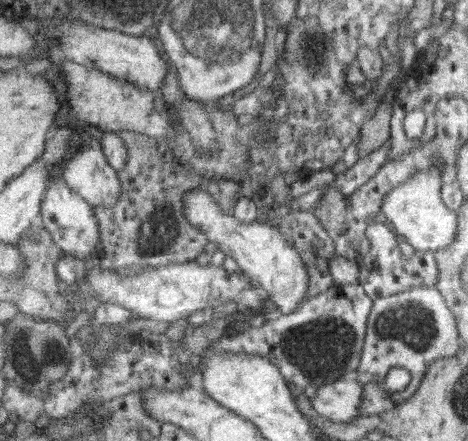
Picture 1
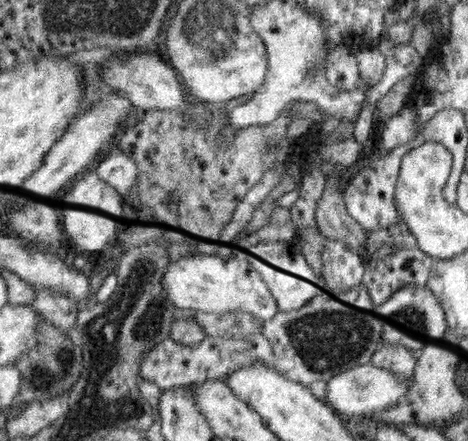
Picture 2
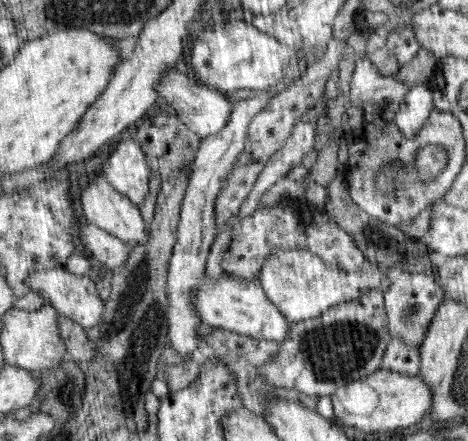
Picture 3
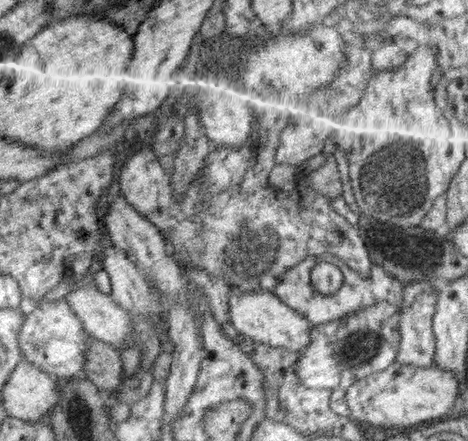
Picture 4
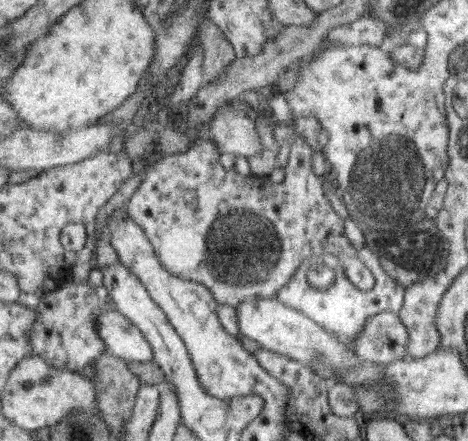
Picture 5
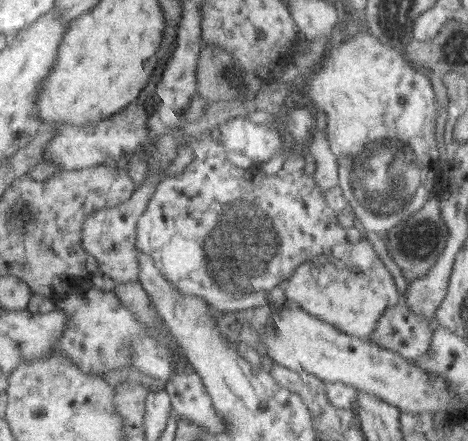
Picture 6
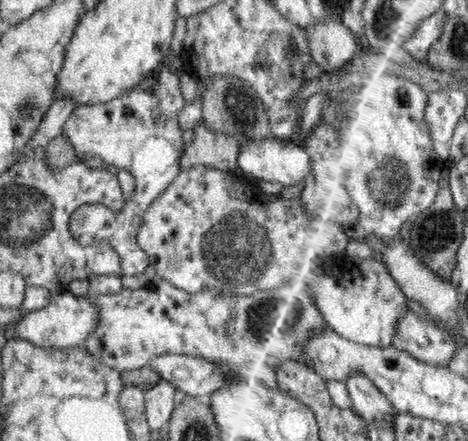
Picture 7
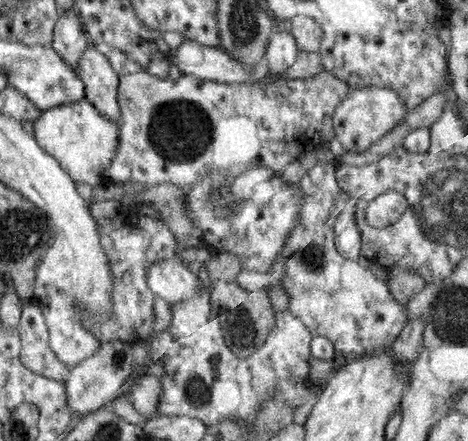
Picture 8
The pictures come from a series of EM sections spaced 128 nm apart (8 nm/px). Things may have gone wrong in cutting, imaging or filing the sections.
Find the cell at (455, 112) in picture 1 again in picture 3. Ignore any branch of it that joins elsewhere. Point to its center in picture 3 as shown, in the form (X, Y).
(383, 179)

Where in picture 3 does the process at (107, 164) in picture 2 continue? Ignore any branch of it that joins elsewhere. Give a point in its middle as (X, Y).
(129, 170)

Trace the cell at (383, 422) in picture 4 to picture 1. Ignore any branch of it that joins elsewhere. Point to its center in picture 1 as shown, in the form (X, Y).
(340, 402)

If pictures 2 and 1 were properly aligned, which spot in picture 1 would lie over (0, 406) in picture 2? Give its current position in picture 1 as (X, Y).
(0, 410)

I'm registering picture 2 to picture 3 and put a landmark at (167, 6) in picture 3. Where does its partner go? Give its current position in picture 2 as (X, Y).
(164, 14)

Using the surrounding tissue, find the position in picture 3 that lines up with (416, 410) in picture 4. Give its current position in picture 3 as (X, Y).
(411, 409)

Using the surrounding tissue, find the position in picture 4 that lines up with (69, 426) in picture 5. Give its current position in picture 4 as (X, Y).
(74, 427)

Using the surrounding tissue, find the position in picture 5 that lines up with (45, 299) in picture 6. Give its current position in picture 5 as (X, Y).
(42, 292)

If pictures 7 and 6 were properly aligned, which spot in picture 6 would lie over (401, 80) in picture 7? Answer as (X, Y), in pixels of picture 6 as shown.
(397, 77)

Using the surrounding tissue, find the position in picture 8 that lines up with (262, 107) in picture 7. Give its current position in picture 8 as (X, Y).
(220, 337)

